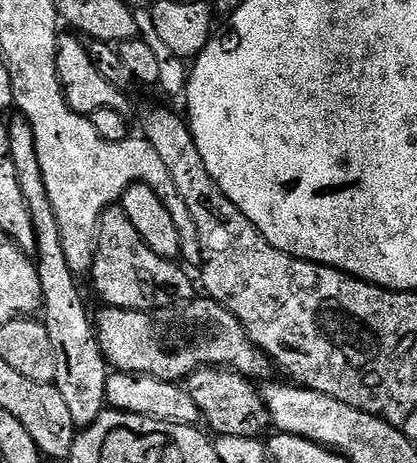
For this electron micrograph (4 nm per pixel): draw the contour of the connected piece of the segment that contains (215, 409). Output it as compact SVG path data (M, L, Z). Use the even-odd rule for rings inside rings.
M202 367L186 376L184 386L188 393L192 393L192 401L196 401L196 409L200 409L202 419L207 423L205 426L215 436L253 435L258 437L263 434L261 431L265 427L271 426L270 414L264 405L259 388L238 371L220 367Z

